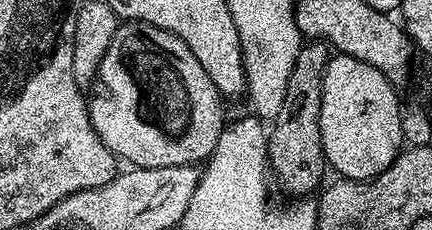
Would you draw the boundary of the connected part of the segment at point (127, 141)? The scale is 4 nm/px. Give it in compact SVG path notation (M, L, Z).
M129 20L117 28L87 101L88 117L98 138L102 138L113 156L129 160L132 168L199 165L212 155L226 127L225 101L214 82L210 82L210 74L202 70L202 62L174 34L141 20Z

